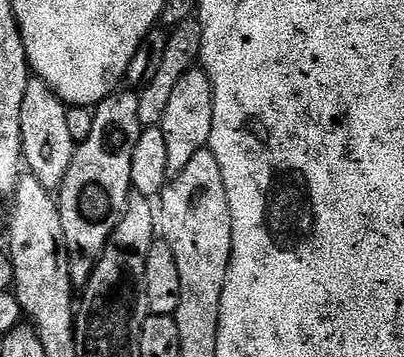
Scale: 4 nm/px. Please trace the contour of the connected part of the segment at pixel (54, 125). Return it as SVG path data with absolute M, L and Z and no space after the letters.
M39 77L30 79L25 88L20 113L23 162L35 179L51 191L61 188L76 148L76 139L74 141L72 137L66 112L67 106L55 96L54 90L46 81Z

